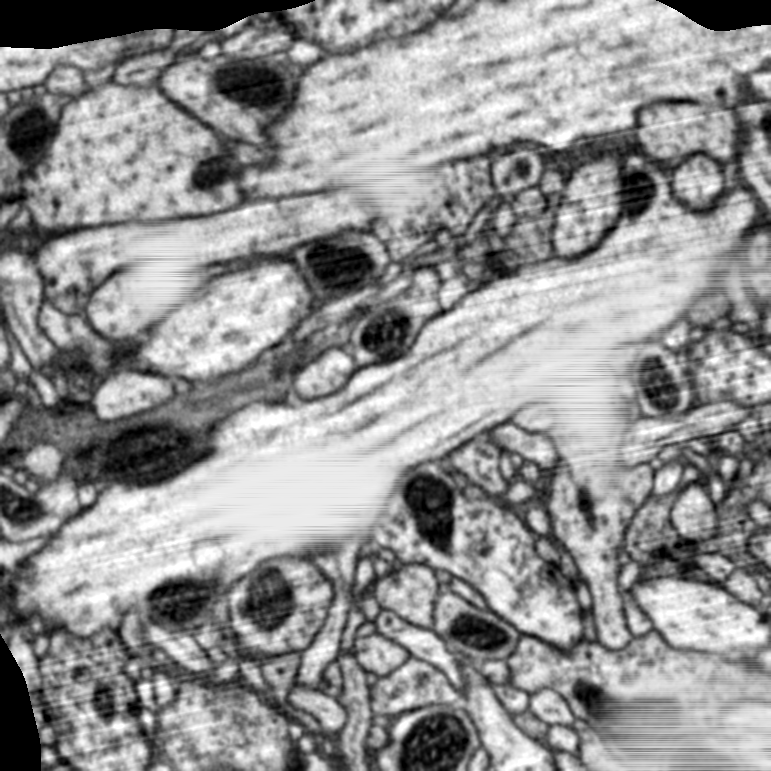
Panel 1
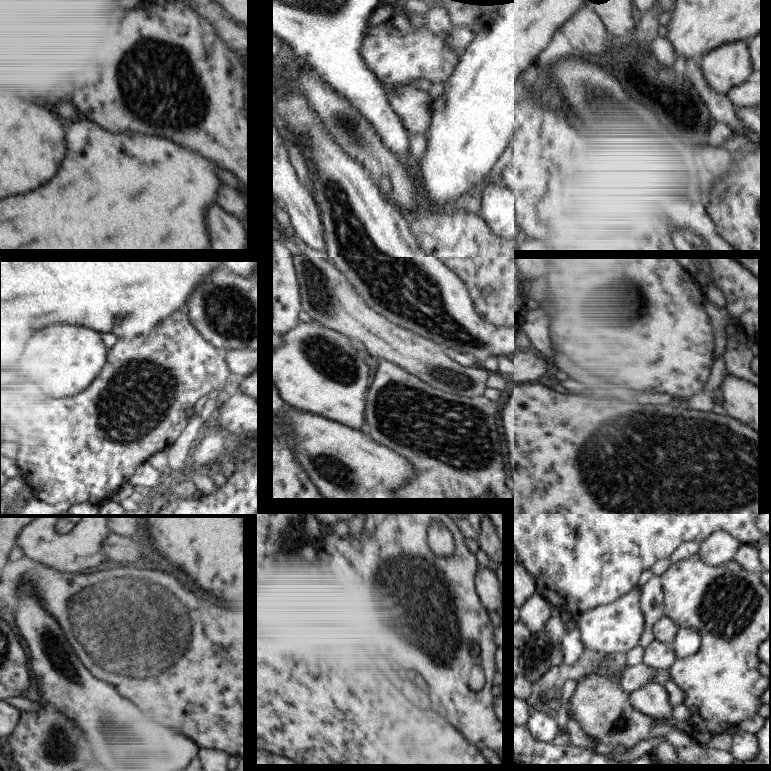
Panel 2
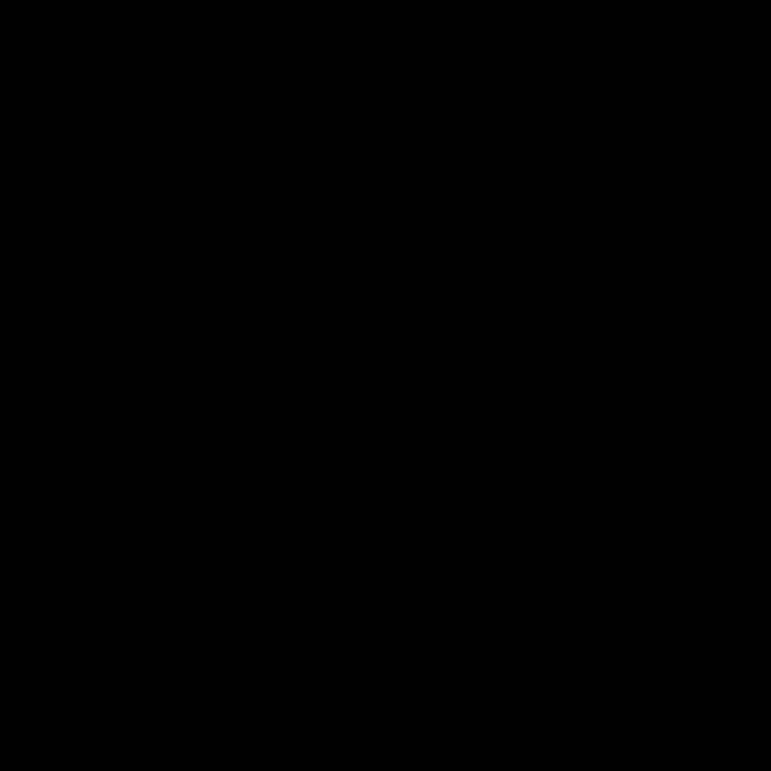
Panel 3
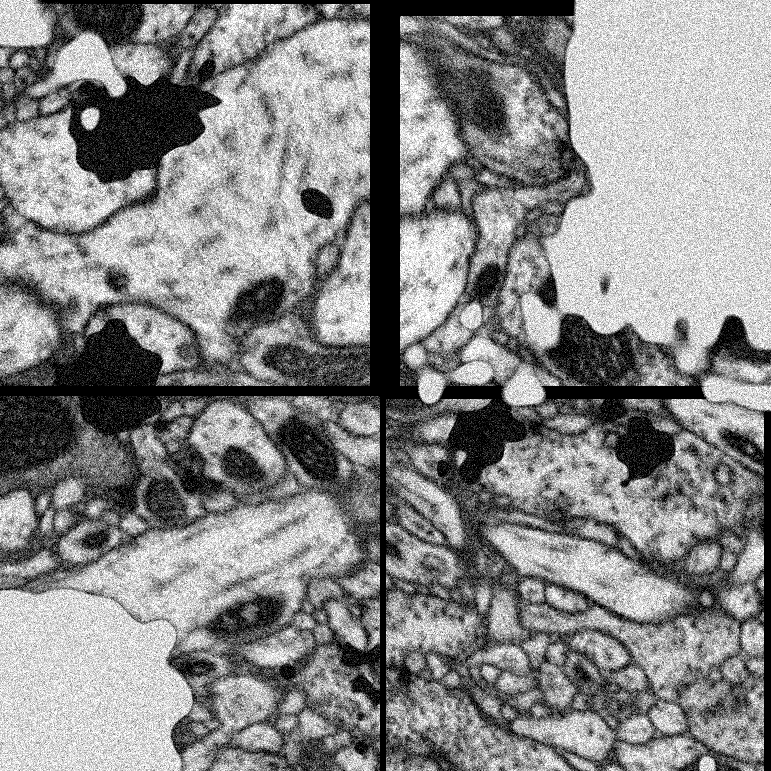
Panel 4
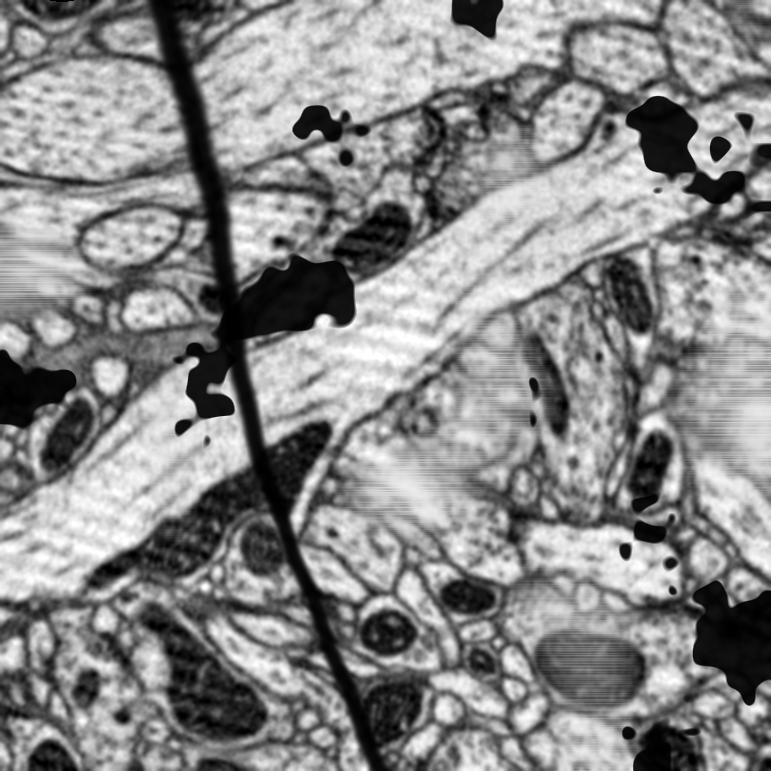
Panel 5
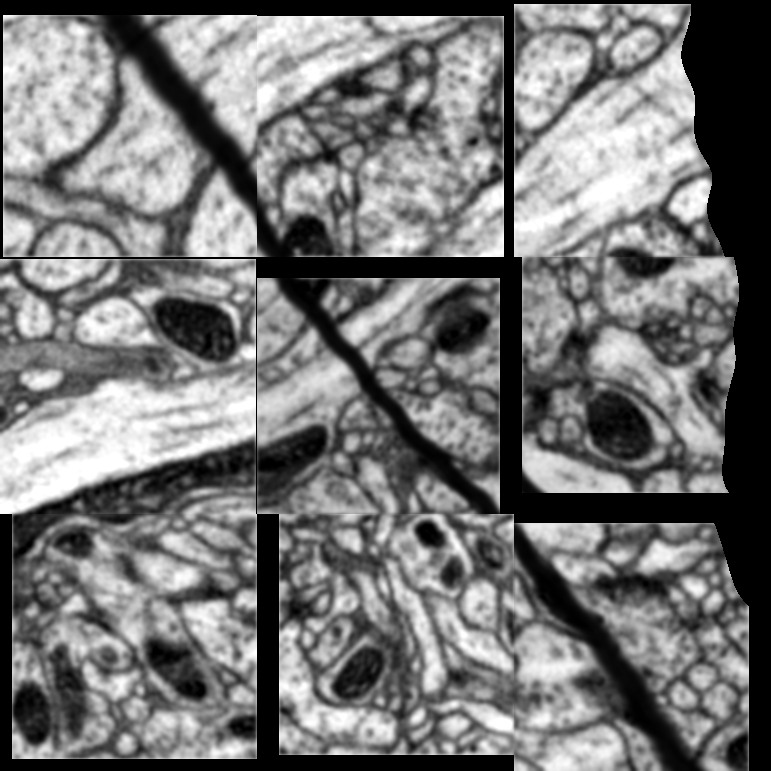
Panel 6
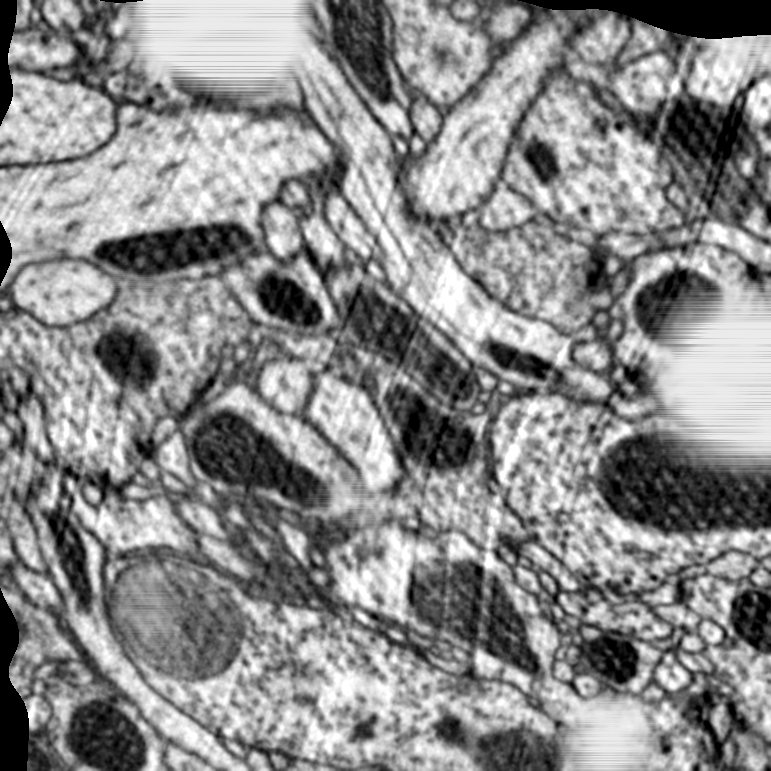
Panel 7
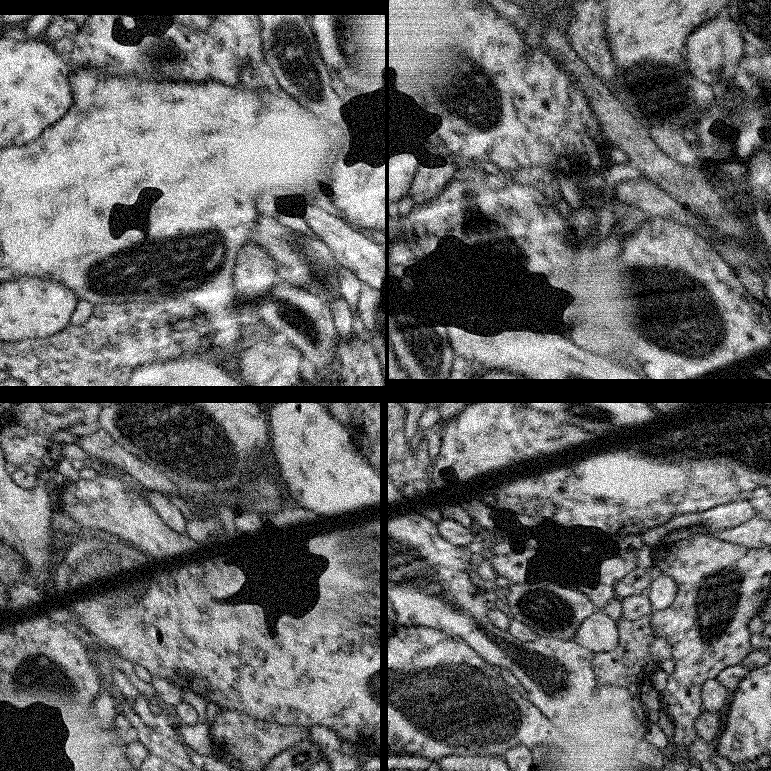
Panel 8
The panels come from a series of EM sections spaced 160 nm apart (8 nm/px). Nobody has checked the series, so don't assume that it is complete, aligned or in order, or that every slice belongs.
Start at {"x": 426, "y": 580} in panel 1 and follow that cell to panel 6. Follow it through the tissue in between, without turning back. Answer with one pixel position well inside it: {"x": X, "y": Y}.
{"x": 324, "y": 499}

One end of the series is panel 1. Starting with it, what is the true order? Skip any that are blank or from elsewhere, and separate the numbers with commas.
1, 5, 6, 4, 8, 7, 2

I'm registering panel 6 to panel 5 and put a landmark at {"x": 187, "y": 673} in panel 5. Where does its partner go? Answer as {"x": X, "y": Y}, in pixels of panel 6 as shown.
{"x": 147, "y": 617}

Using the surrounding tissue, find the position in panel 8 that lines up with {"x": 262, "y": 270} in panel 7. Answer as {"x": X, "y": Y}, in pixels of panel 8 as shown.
{"x": 231, "y": 273}

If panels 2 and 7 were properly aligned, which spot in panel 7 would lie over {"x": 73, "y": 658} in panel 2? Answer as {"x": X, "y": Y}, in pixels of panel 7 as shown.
{"x": 113, "y": 644}

